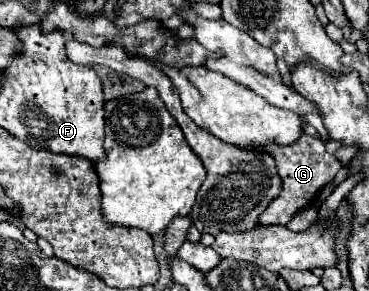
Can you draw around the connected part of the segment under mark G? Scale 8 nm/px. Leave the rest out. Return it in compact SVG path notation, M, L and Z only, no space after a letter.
M301 135L299 141L295 145L267 145L265 151L271 151L271 155L277 161L277 169L279 175L283 179L283 193L261 213L259 223L277 223L277 225L287 225L291 221L291 217L313 203L313 199L317 197L317 193L335 179L337 171L343 167L331 153L325 151L325 143L317 137L309 137L309 135Z

